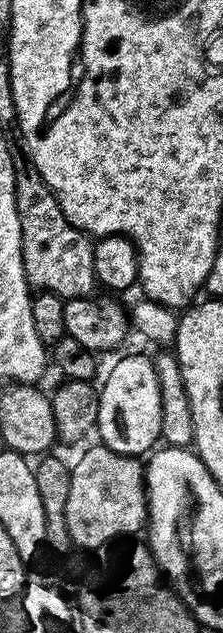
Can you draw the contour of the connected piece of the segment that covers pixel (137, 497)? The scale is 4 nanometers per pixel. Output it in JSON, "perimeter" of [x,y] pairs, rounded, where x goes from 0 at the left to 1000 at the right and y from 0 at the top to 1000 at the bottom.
{"perimeter":[[[426,700],[413,709],[381,711],[354,730],[318,735],[309,790],[291,795],[291,828],[309,833],[323,863],[372,870],[457,869],[538,852],[583,850],[570,847],[619,836],[628,840],[655,826],[646,730],[623,722],[507,712],[457,700]]]}

